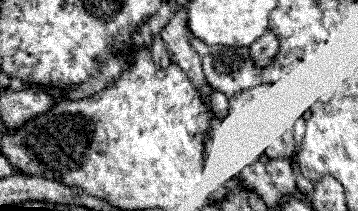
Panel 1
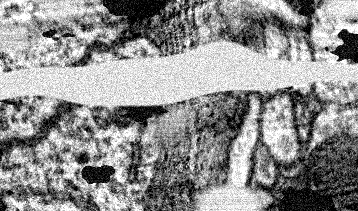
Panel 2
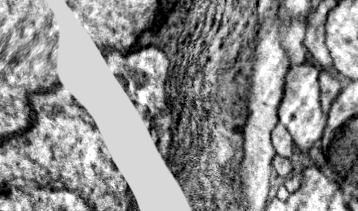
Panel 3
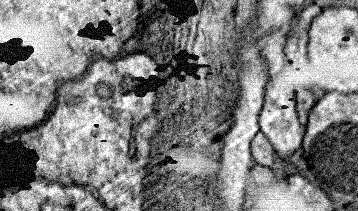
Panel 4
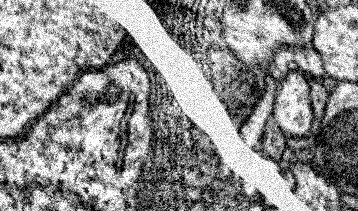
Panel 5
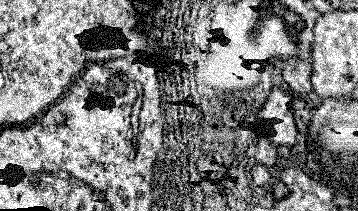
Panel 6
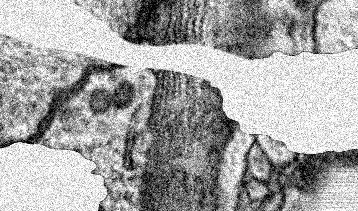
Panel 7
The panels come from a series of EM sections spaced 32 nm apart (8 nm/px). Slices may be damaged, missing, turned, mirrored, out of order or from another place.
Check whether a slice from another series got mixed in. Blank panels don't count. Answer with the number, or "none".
1

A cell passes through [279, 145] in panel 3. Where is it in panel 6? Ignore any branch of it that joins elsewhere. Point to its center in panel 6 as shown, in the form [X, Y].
[266, 154]

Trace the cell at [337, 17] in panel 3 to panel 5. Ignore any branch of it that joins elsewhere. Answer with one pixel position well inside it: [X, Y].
[349, 47]

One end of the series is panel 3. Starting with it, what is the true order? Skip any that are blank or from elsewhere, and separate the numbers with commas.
3, 4, 7, 2, 5, 6

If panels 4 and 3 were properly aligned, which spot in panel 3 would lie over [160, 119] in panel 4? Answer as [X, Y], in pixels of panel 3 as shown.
[176, 112]

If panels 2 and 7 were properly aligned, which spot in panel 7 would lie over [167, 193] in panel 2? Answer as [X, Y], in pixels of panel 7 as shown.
[163, 177]

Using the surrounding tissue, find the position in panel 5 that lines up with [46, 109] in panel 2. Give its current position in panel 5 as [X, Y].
[34, 106]

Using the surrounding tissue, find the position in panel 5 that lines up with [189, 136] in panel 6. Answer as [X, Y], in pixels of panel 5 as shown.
[179, 145]

